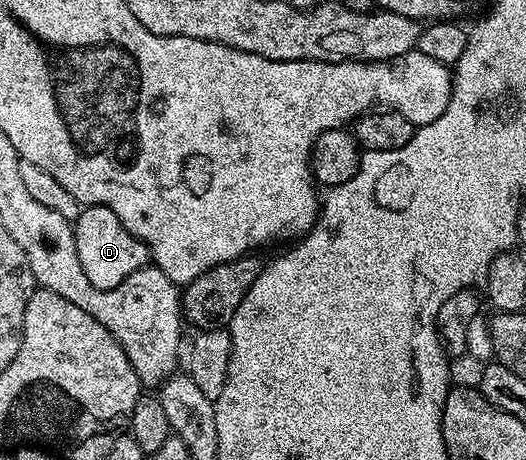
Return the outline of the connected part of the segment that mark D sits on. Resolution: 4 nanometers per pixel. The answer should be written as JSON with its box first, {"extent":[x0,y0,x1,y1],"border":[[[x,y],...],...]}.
{"extent":[74,205,149,289],"border":[[[89,205],[81,208],[74,222],[76,246],[78,247],[78,263],[82,263],[82,271],[86,271],[86,279],[99,289],[113,289],[126,279],[126,275],[134,275],[142,266],[149,264],[148,248],[139,241],[110,211],[110,207]]]}

